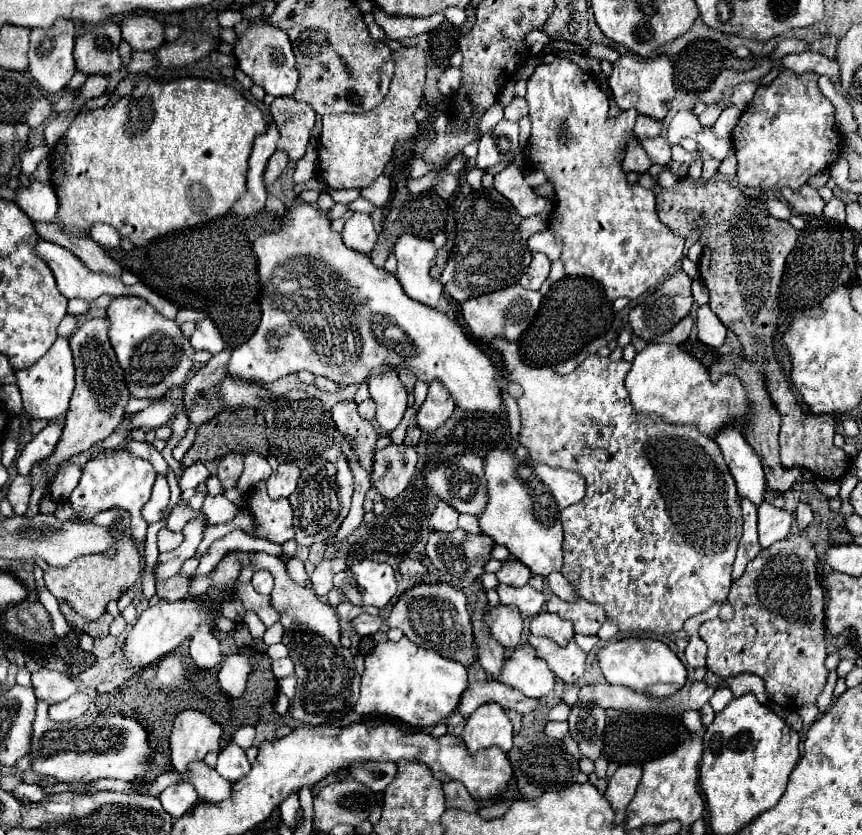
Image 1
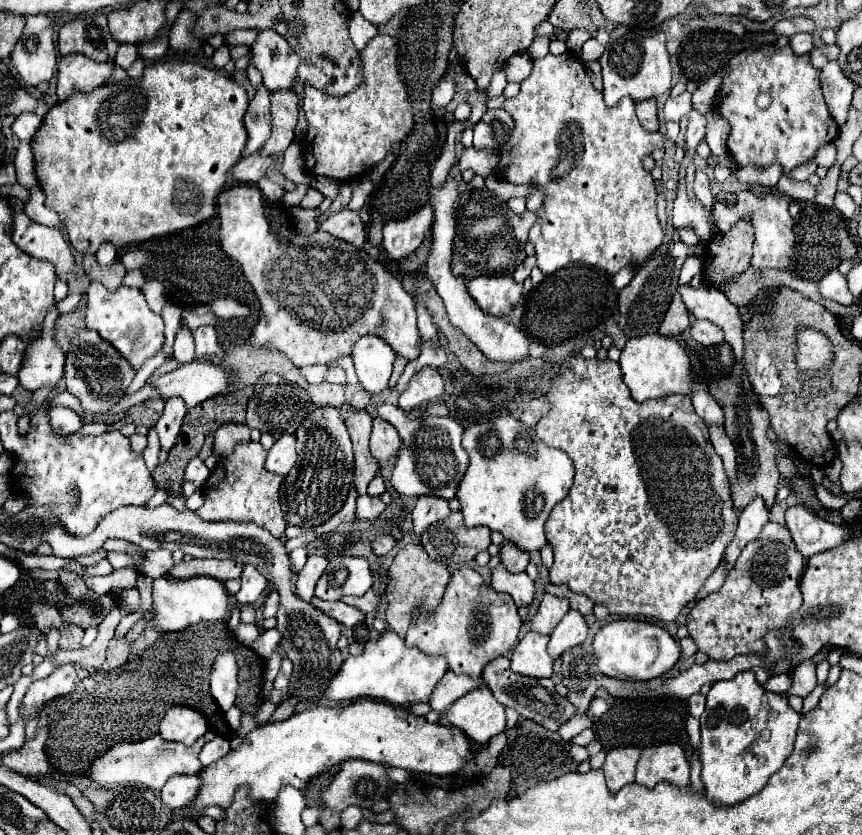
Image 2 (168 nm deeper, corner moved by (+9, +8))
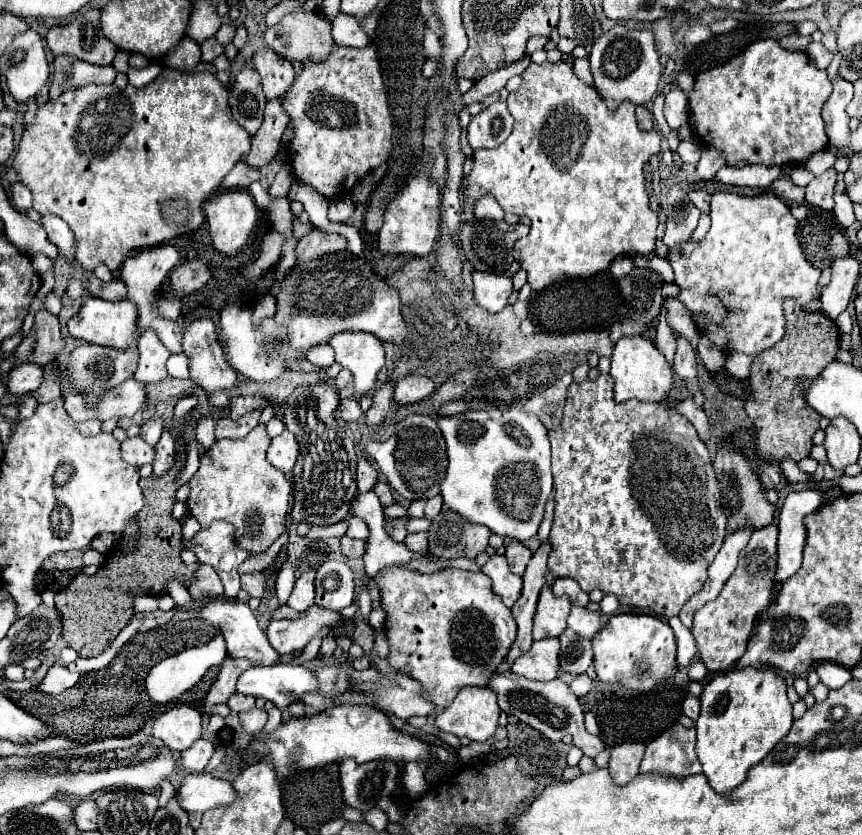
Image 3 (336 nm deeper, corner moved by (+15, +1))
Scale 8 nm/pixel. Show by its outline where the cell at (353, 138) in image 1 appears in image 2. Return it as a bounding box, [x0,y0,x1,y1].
[303,35,413,181]

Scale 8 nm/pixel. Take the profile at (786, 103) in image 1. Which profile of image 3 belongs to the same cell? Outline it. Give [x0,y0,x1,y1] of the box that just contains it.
[689,40,831,166]

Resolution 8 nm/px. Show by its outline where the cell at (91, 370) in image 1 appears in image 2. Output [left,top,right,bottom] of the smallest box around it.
[65,329,137,413]

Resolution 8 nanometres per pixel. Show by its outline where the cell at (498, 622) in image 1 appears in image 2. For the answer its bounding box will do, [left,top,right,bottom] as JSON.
[405,567,521,681]

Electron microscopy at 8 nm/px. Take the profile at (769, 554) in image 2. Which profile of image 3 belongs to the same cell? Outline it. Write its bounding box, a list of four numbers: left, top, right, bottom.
[693,524,777,672]

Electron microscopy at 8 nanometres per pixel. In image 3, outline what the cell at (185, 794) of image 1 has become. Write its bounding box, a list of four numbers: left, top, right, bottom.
[177,772,235,812]

